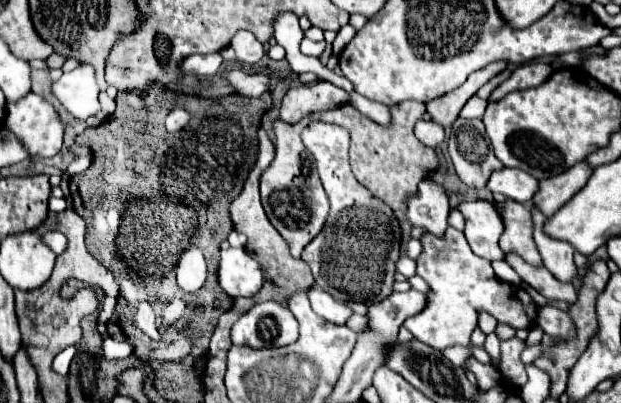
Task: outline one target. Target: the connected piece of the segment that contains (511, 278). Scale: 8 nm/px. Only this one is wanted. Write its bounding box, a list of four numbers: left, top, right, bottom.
[492,262,522,286]

